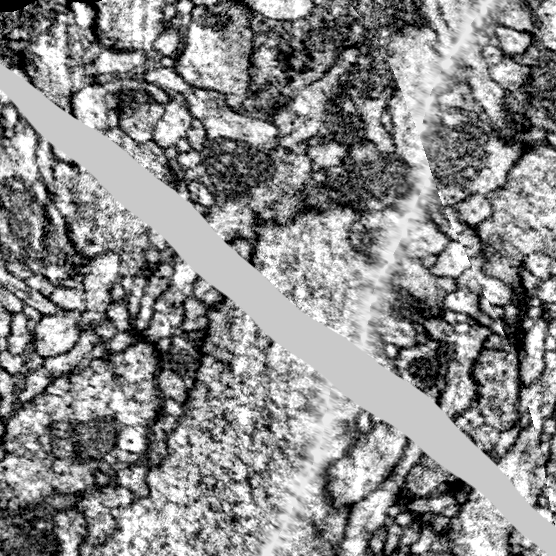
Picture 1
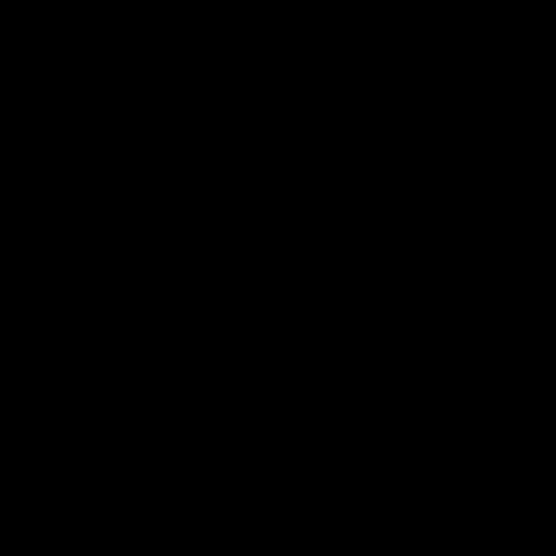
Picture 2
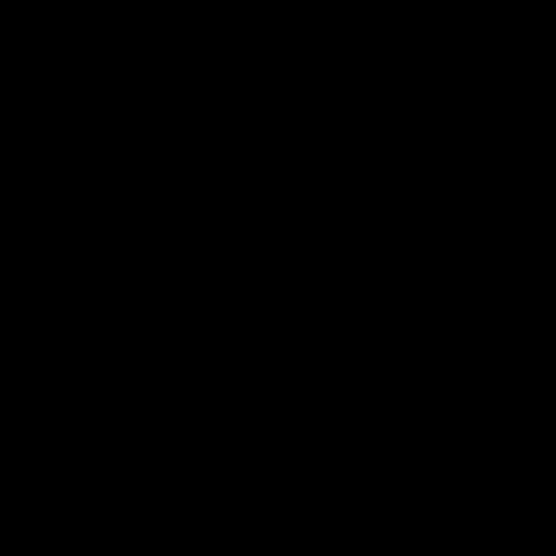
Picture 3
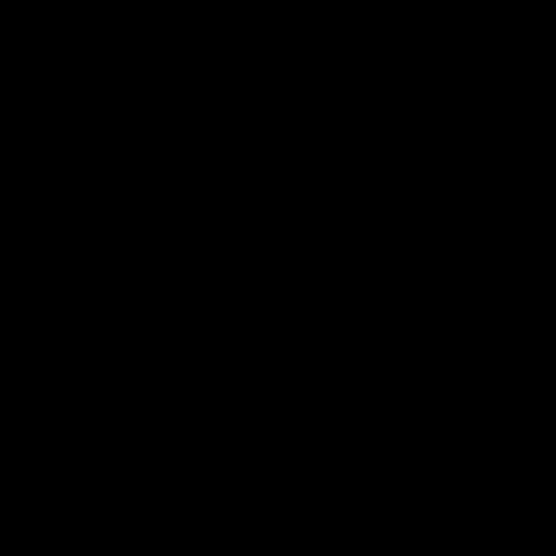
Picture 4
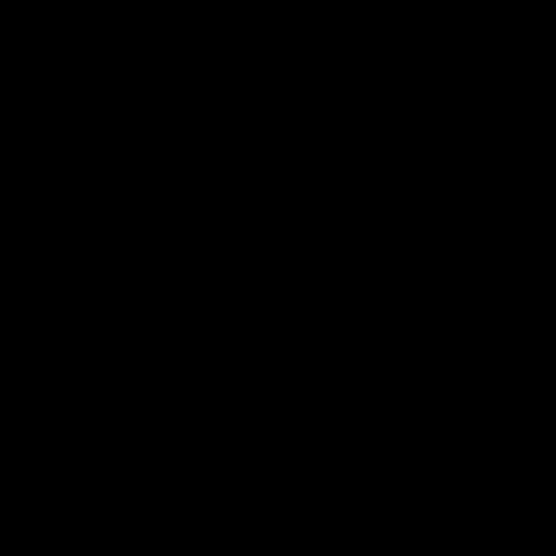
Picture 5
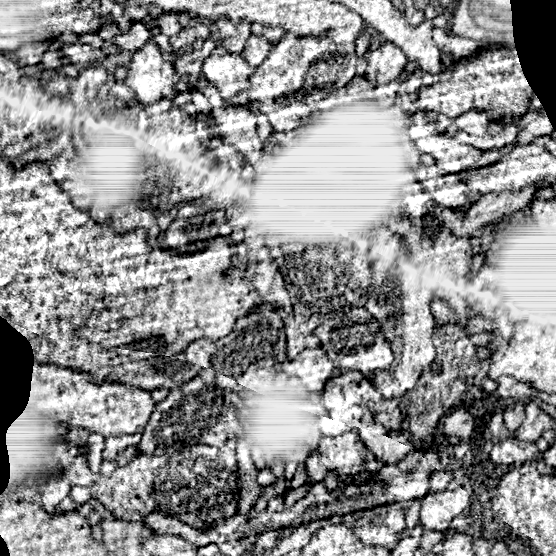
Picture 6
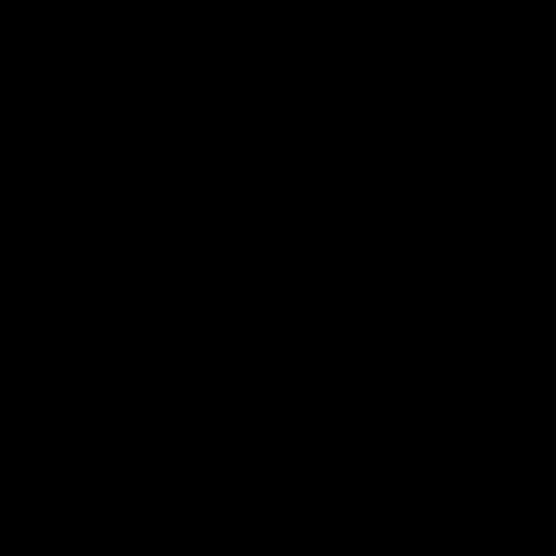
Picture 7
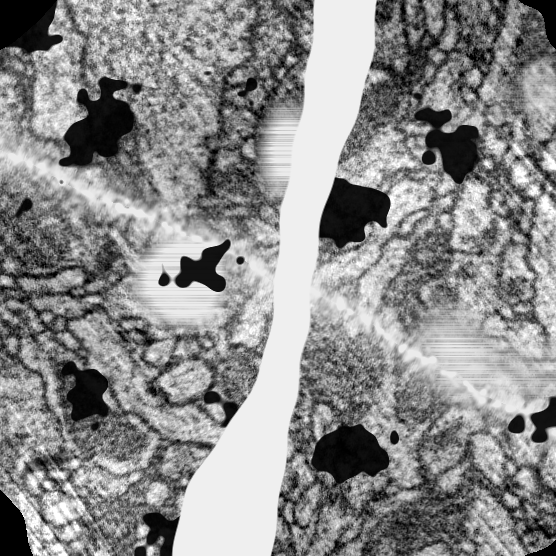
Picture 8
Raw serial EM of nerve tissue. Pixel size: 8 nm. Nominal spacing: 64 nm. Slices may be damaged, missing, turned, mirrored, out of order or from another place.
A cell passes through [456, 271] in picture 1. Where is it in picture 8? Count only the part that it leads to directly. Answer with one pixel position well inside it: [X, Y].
[158, 352]

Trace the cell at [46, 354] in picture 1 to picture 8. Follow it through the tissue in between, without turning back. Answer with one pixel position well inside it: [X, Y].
[473, 219]

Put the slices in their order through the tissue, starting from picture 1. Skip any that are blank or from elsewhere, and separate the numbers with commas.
1, 6, 8

